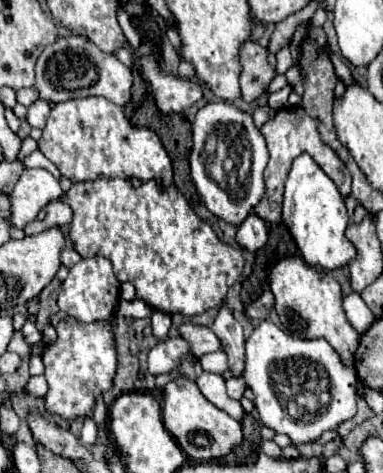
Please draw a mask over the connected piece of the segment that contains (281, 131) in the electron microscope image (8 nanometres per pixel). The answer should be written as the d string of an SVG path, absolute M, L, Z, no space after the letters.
M302 107L298 109L280 109L270 121L266 121L262 127L260 127L262 135L266 137L266 143L268 143L268 151L270 151L270 161L268 161L268 167L264 171L264 183L266 183L266 193L262 197L262 201L254 207L254 213L258 217L262 217L268 225L276 225L282 221L282 195L284 195L284 181L288 177L288 171L292 167L292 161L296 157L300 157L302 153L308 153L322 169L324 173L336 183L338 191L342 193L342 197L348 197L350 195L350 185L352 185L352 177L346 169L346 165L336 157L336 153L324 145L320 141L320 135L318 135L318 129L316 129L316 119L308 117L306 111Z

